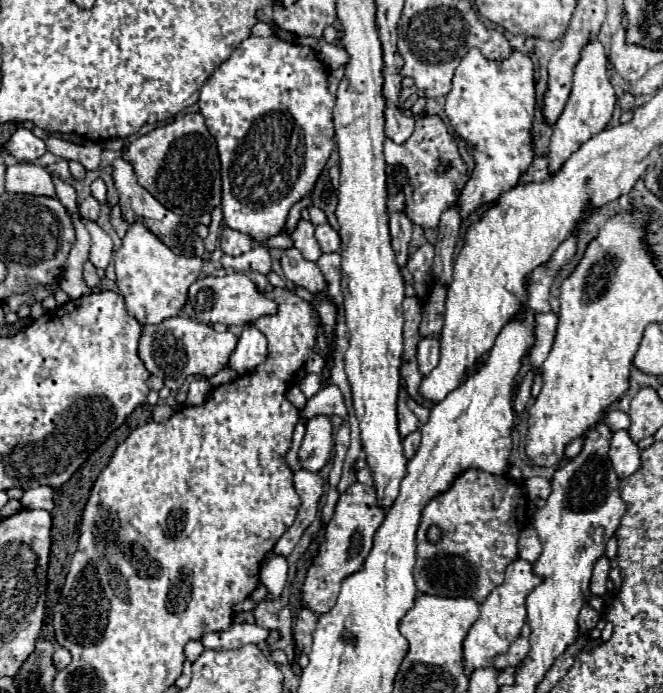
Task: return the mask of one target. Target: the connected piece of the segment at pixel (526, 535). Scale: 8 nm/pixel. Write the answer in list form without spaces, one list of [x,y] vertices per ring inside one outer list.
[[[528,526],[526,530],[522,530],[520,534],[520,540],[518,540],[518,554],[522,560],[534,564],[538,560],[542,552],[542,546],[540,546],[540,540],[538,540],[538,534],[532,526]]]

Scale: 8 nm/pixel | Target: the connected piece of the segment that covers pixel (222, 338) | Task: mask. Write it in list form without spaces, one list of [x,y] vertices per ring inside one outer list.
[[[186,316],[166,318],[160,324],[146,324],[140,336],[138,354],[150,374],[168,382],[170,390],[178,390],[186,376],[212,378],[228,364],[228,356],[234,352],[238,338],[232,332],[214,332],[212,326],[190,320]]]

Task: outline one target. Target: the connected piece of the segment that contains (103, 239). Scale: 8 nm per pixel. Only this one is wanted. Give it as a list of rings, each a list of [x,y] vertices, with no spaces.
[[[86,222],[86,228],[92,236],[92,246],[90,246],[90,262],[98,268],[98,270],[104,270],[108,264],[110,264],[110,258],[112,258],[112,240],[110,236],[94,222]]]

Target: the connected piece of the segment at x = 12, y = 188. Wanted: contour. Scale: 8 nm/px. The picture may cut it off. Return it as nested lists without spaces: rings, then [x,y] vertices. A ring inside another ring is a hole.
[[[20,162],[6,170],[6,192],[48,196],[48,198],[56,196],[50,172],[32,162]]]

